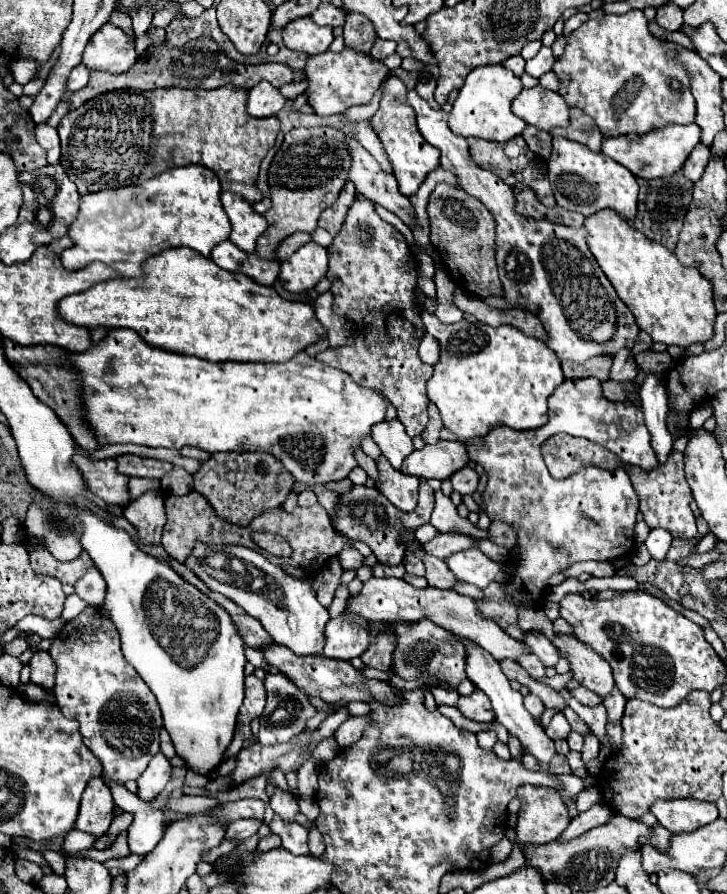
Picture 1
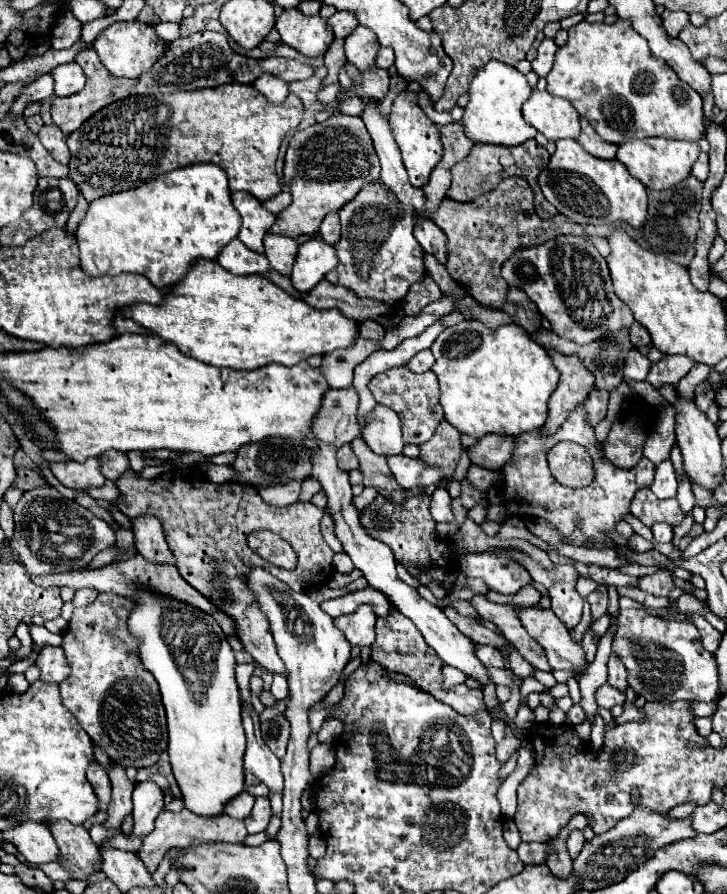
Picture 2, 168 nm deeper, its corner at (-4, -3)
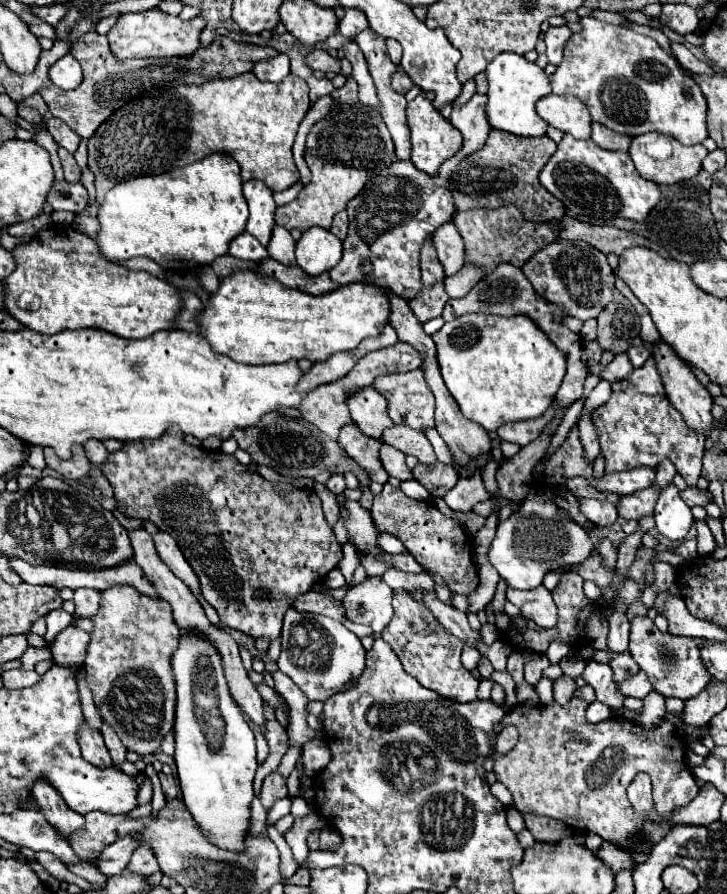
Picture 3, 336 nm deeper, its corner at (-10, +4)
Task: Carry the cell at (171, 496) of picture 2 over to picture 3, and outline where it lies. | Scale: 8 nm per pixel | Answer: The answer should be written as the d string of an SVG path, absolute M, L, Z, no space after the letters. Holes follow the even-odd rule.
M170 429L164 437L160 437L156 441L128 441L124 449L120 449L120 451L116 451L116 453L112 453L108 457L108 461L102 465L102 471L104 471L106 479L110 481L110 485L114 489L114 499L118 503L118 511L124 513L126 517L134 517L134 519L142 519L142 521L148 519L158 529L170 533L176 539L178 547L182 549L186 561L192 565L194 573L198 575L200 591L202 591L204 599L218 611L222 623L232 627L232 629L238 629L238 631L242 631L242 633L246 633L246 635L250 635L254 639L260 639L260 637L266 637L268 641L278 639L280 637L280 623L282 623L282 617L284 617L286 609L290 607L290 601L296 601L296 595L302 595L302 593L310 591L316 583L322 583L324 577L334 567L338 567L338 563L342 559L342 547L338 545L338 541L334 537L334 531L326 523L326 519L322 515L320 499L312 489L294 489L294 491L290 491L286 495L280 495L260 475L244 471L244 465L240 465L232 455L224 455L220 451L208 451L208 449L202 449L202 447L186 445L182 441L182 433L178 429ZM260 591L264 591L266 595L260 597L258 595Z

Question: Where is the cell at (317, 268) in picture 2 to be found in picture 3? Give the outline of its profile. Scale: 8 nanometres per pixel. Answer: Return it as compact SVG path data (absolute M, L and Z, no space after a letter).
M312 227L296 243L296 261L312 277L330 271L342 257L342 241L326 229Z

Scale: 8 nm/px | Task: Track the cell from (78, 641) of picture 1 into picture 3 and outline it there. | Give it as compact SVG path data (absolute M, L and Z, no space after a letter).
M114 585L100 593L100 607L94 617L90 617L94 629L88 633L90 643L84 659L84 675L86 683L92 691L96 709L104 723L108 723L122 745L138 755L150 755L160 749L162 739L174 727L174 705L176 705L176 689L170 667L170 657L176 649L176 637L180 635L178 625L174 623L172 609L168 601L146 597L128 585Z

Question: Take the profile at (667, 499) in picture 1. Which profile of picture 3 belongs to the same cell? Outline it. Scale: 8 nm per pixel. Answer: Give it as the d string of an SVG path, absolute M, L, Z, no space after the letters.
M652 487L636 491L636 493L620 499L618 515L624 519L636 519L636 521L642 517L648 517L648 515L652 515L656 499L658 499L658 491Z

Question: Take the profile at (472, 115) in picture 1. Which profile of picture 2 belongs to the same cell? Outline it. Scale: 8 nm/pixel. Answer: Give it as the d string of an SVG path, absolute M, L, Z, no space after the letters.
M490 60L478 70L470 84L470 102L464 108L464 130L472 142L482 144L500 144L500 146L518 146L536 136L536 128L526 124L522 118L522 104L532 96L532 86L526 76L520 74L514 66Z

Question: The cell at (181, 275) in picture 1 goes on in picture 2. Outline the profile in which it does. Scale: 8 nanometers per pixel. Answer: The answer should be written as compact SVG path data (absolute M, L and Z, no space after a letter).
M198 260L190 272L184 276L186 280L180 280L180 284L168 292L164 296L164 302L160 306L152 306L152 304L134 304L132 308L124 308L122 310L122 316L124 318L132 318L134 322L138 322L140 326L144 328L150 328L154 330L162 340L168 340L172 344L178 346L178 350L186 356L192 356L204 364L210 364L210 366L228 366L228 368L236 368L236 370L254 370L254 368L262 368L262 366L268 366L268 364L284 364L284 366L294 366L302 360L306 360L308 356L324 356L324 354L330 354L332 350L338 350L338 348L348 348L350 344L354 344L354 340L358 338L358 322L356 320L350 320L346 318L340 310L336 308L330 308L330 310L314 310L312 306L308 306L306 302L302 300L296 300L292 298L288 292L284 292L280 286L276 286L274 282L270 282L268 278L262 278L262 276L234 276L230 272L226 272L218 262L212 262L212 260Z

